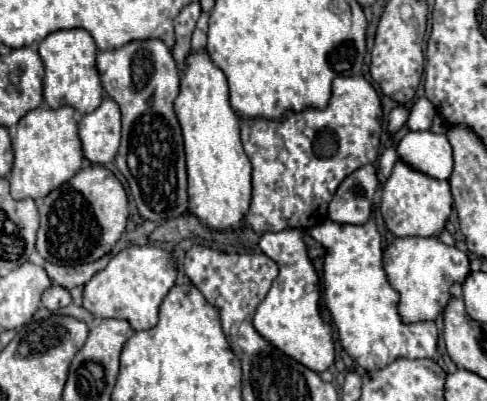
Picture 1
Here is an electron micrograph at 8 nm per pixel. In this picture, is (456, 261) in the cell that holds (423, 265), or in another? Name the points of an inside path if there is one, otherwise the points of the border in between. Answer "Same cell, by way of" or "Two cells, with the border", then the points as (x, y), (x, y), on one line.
Same cell, by way of (447, 253), (452, 251)

